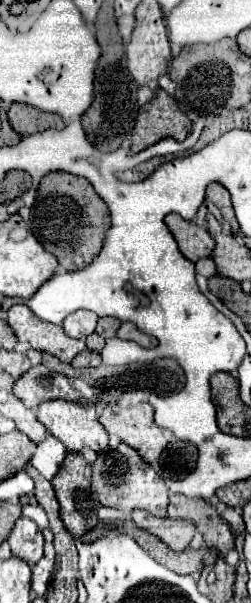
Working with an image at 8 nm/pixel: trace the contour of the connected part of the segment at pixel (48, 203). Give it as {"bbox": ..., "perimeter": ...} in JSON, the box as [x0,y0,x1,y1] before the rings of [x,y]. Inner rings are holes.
{"bbox":[30,171,110,271],"perimeter":[[[54,171],[44,177],[36,191],[36,201],[30,215],[30,225],[32,223],[64,223],[64,235],[60,235],[60,241],[52,241],[52,255],[56,255],[58,263],[66,271],[74,271],[88,265],[100,253],[104,231],[110,227],[110,213],[106,213],[106,203],[96,195],[88,179]]]}

